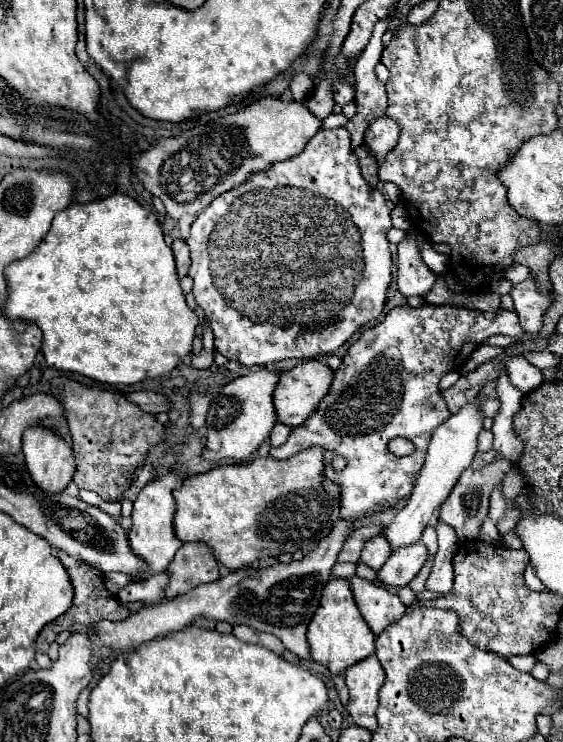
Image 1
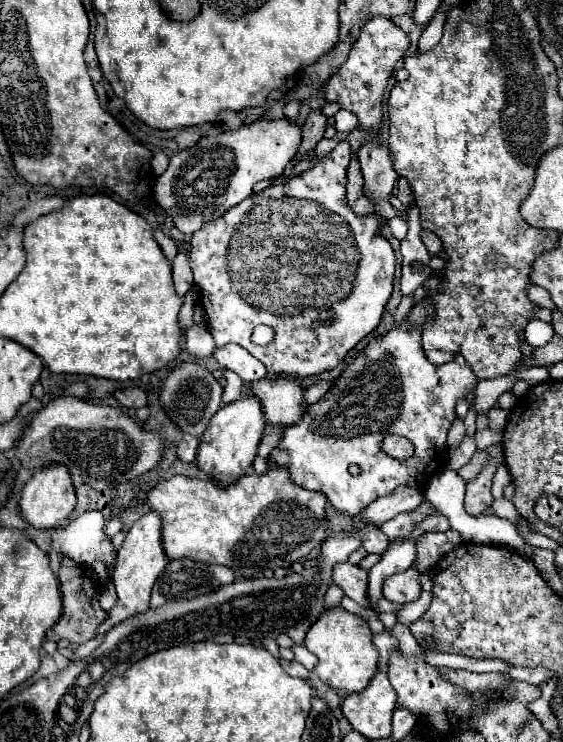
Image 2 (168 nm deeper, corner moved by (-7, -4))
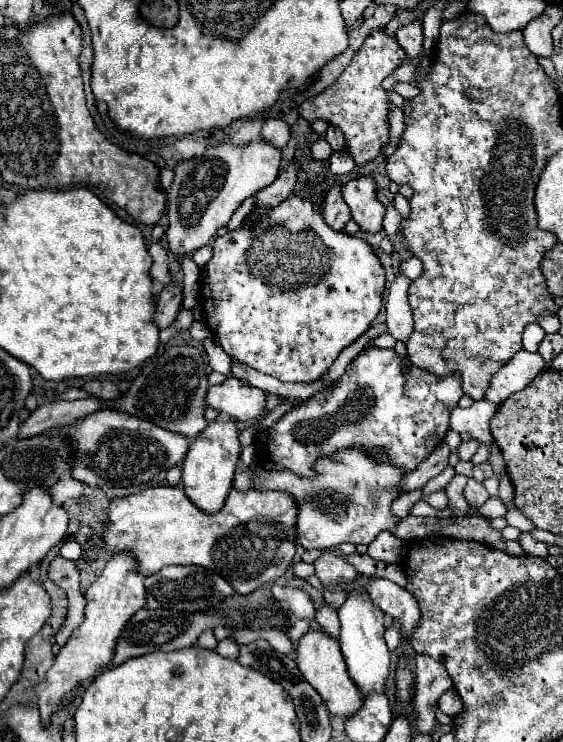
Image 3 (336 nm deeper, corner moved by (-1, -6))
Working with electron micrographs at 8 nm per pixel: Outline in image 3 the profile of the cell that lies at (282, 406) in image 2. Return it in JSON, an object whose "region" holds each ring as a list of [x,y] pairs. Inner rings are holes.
{"region":[[[229,376],[223,384],[211,386],[207,392],[207,406],[213,406],[241,422],[253,422],[265,416],[265,404],[267,394],[263,390],[253,388],[235,376]]]}

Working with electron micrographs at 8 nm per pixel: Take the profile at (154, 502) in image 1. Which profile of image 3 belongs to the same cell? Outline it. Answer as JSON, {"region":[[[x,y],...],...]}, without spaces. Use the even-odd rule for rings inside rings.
{"region":[[[121,552],[107,562],[101,576],[91,584],[91,588],[85,594],[85,600],[87,600],[85,622],[71,634],[69,642],[55,656],[55,664],[49,668],[45,678],[45,690],[39,694],[39,712],[41,712],[43,724],[49,724],[51,712],[61,702],[61,698],[69,690],[73,690],[77,682],[89,682],[93,674],[97,674],[103,666],[111,662],[115,642],[123,626],[137,610],[145,606],[143,582],[145,582],[145,574],[139,572],[139,562],[135,560],[135,556],[129,552]]]}

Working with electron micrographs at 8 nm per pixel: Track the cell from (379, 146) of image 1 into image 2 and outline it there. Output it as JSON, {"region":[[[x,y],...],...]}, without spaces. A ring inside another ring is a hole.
{"region":[[[365,144],[359,150],[359,164],[365,178],[365,196],[375,202],[375,214],[385,220],[395,217],[397,212],[389,204],[389,196],[399,174],[393,170],[389,148],[385,144]]]}

